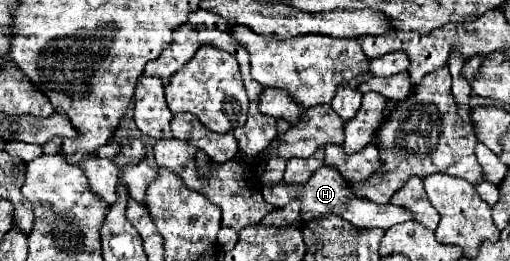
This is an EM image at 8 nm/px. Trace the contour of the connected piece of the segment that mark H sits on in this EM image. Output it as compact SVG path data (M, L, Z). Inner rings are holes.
M321 167L319 171L315 171L315 175L311 175L311 179L305 185L287 185L287 183L275 183L275 185L263 185L261 187L261 195L263 199L267 199L267 203L271 203L273 207L285 207L291 199L299 199L303 203L303 221L315 221L315 219L325 219L327 215L339 215L341 219L349 221L353 227L381 227L381 229L389 229L395 223L403 223L413 219L413 215L397 205L385 203L385 205L377 205L373 201L367 199L359 199L355 195L351 195L351 189L347 187L347 181L333 169L333 167Z

